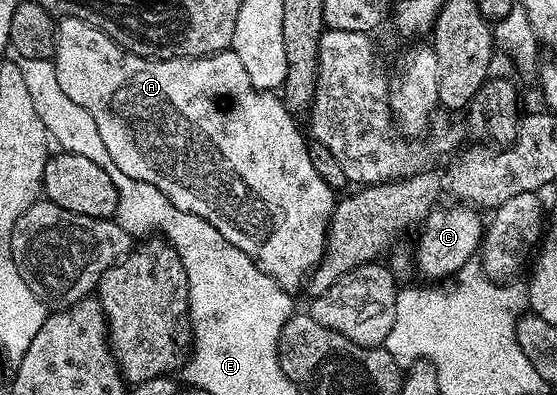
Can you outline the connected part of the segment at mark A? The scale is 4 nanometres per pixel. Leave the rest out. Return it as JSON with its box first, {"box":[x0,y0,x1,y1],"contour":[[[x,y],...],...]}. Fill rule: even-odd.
{"box":[54,17,338,294],"contour":[[[62,17],[56,21],[54,64],[62,92],[70,99],[74,99],[78,107],[90,111],[94,124],[98,126],[98,135],[102,135],[106,152],[109,153],[110,159],[114,159],[114,164],[117,165],[118,171],[122,171],[122,175],[130,175],[130,179],[138,179],[142,183],[150,183],[158,187],[158,191],[162,191],[162,195],[166,195],[166,199],[170,199],[174,207],[206,219],[206,223],[210,223],[210,227],[214,227],[218,235],[234,243],[238,251],[246,251],[246,255],[252,257],[253,263],[277,281],[287,293],[295,294],[296,288],[299,285],[301,288],[307,282],[312,270],[324,258],[324,245],[328,241],[328,224],[338,197],[334,189],[328,186],[326,180],[315,171],[314,164],[310,161],[309,142],[302,129],[300,134],[300,129],[296,126],[297,118],[286,108],[283,100],[275,92],[264,92],[254,87],[238,55],[225,51],[212,53],[208,57],[175,57],[165,61],[152,61],[148,57],[139,57],[126,51],[117,41],[107,37],[101,29],[94,28],[82,19]]]}

